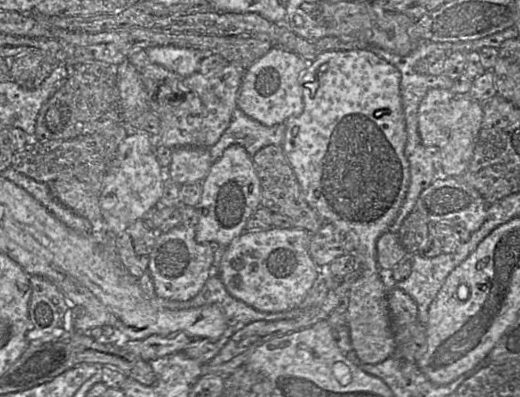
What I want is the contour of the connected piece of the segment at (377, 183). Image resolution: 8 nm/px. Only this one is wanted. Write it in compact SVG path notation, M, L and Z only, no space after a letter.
M353 49L353 50L329 50L312 62L308 62L307 69L300 77L300 87L303 95L304 110L299 117L290 117L285 121L285 133L282 143L283 152L293 169L297 182L301 189L302 195L307 204L323 218L324 223L333 224L340 232L348 232L353 236L354 251L357 263L361 268L361 275L351 284L348 294L348 308L346 312L346 325L350 331L350 339L352 350L362 363L378 364L389 358L396 351L395 335L392 329L390 312L387 303L387 286L384 285L380 276L380 267L377 263L376 243L378 238L388 232L391 225L395 221L401 206L406 198L410 183L409 163L405 157L405 145L407 142L407 132L405 117L401 102L400 93L401 74L398 69L380 58L372 51L367 49Z

